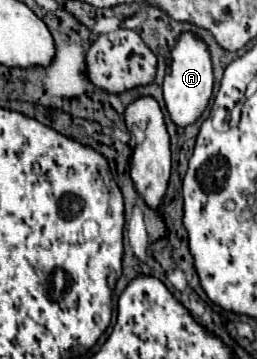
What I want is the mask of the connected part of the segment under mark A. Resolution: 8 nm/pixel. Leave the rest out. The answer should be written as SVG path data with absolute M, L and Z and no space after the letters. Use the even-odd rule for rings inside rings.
M182 34L176 46L172 48L170 66L166 68L166 78L164 78L166 110L178 128L186 128L202 116L202 112L210 102L212 86L214 86L214 76L212 76L212 62L206 44L194 38L192 34Z

